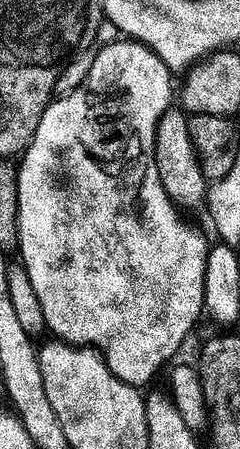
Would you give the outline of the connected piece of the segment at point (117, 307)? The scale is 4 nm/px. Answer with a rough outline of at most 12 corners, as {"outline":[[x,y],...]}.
{"outline":[[70,92],[18,178],[48,331],[142,390],[205,311],[211,249],[121,186],[133,112]]}

